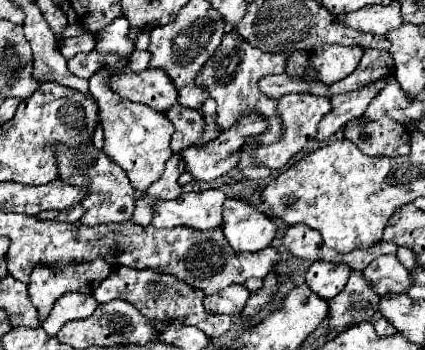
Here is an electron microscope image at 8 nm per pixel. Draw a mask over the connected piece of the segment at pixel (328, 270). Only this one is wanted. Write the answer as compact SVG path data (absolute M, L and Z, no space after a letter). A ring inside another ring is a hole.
M314 262L306 270L306 286L318 294L322 300L332 300L338 292L344 290L344 284L350 276L350 268L346 264L328 264Z

